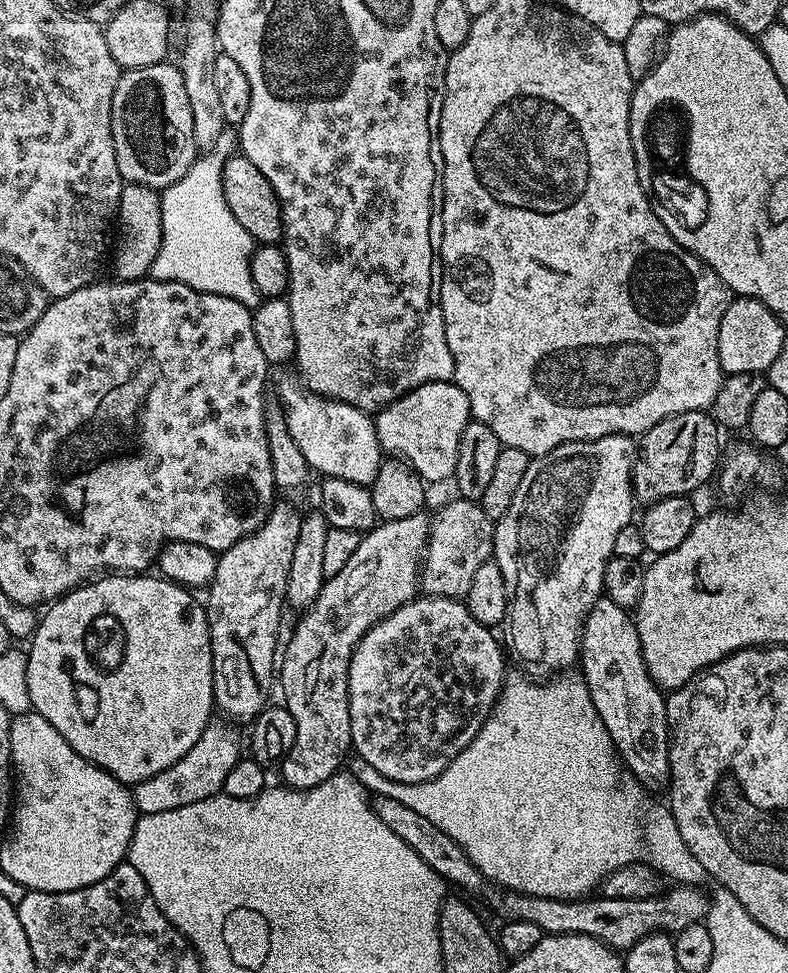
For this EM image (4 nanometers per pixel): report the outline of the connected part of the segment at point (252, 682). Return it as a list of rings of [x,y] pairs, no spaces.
[[[283,502],[273,504],[272,513],[261,528],[230,546],[230,550],[219,553],[216,573],[206,589],[212,647],[212,698],[215,707],[229,716],[229,721],[251,721],[269,703],[268,687],[271,684],[273,687],[274,669],[278,664],[276,639],[280,636],[280,614],[286,610],[284,591],[290,576],[290,558],[294,558],[294,546],[298,543],[301,519],[301,513],[296,513],[290,505]]]

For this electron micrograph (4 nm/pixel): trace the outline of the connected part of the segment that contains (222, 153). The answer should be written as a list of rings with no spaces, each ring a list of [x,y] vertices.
[[[225,130],[213,148],[197,155],[181,180],[163,189],[160,197],[162,246],[150,276],[153,280],[173,280],[194,290],[222,294],[253,309],[262,299],[254,286],[254,278],[250,278],[254,241],[246,230],[242,230],[238,218],[230,214],[226,194],[222,194],[224,163],[237,148],[237,133]]]

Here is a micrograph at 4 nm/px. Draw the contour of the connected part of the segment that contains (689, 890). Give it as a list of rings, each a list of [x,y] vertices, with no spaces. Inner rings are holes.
[[[376,796],[374,810],[402,842],[406,842],[430,866],[430,870],[437,872],[449,885],[461,888],[464,892],[473,892],[476,896],[484,896],[484,900],[500,915],[501,921],[517,920],[518,922],[534,922],[541,933],[557,936],[558,934],[582,934],[595,940],[601,940],[607,948],[627,950],[633,948],[642,938],[655,932],[675,934],[686,930],[686,926],[694,926],[704,922],[707,918],[710,896],[703,887],[691,884],[682,884],[673,887],[669,896],[661,895],[659,898],[651,896],[645,900],[634,898],[606,898],[597,895],[593,898],[579,900],[559,900],[558,898],[542,898],[515,892],[509,888],[501,888],[481,874],[478,866],[466,858],[466,850],[450,838],[450,834],[438,830],[427,818],[422,818],[410,810],[410,806],[402,806],[402,802],[394,802],[394,798]],[[705,891],[705,892],[704,892]],[[661,899],[661,900],[660,900]]]

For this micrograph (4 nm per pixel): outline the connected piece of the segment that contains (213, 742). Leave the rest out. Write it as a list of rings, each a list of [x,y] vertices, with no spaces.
[[[209,723],[202,738],[166,770],[154,774],[154,778],[142,781],[131,789],[132,801],[136,804],[137,813],[162,814],[162,810],[178,810],[178,806],[190,806],[190,802],[202,802],[202,798],[219,796],[223,793],[226,774],[241,763],[240,744],[236,741],[236,732],[227,723]]]

